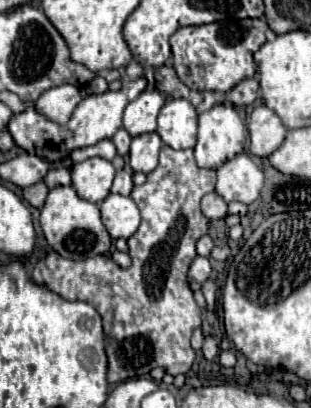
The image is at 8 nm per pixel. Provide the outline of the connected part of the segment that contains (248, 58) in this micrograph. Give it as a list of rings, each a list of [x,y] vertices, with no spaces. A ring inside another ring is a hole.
[[[264,17],[242,19],[242,21],[216,21],[216,23],[198,25],[198,27],[182,27],[170,37],[174,69],[182,79],[182,83],[186,83],[186,87],[194,91],[206,91],[206,89],[230,91],[242,79],[256,75],[256,63],[252,55],[260,49],[260,45],[266,43],[266,31],[268,31],[268,23]],[[196,41],[204,41],[210,47],[200,55],[202,65],[192,65],[186,57],[186,47]]]

